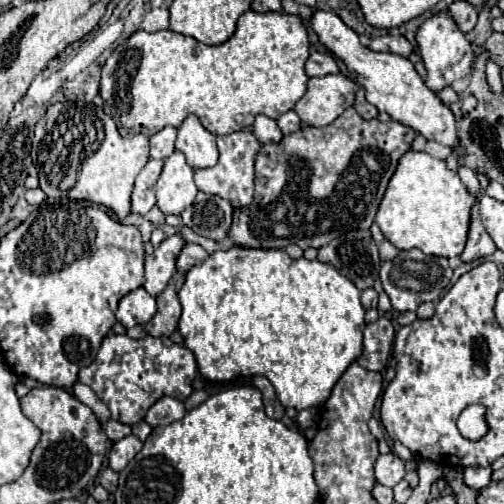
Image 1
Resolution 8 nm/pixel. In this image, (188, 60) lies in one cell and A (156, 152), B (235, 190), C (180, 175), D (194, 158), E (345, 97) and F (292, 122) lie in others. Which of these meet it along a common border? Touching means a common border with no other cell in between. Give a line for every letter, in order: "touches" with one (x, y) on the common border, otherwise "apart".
A: touches (162, 128)
B: touches (234, 132)
C: apart
D: touches (200, 121)
E: touches (303, 93)
F: touches (283, 113)

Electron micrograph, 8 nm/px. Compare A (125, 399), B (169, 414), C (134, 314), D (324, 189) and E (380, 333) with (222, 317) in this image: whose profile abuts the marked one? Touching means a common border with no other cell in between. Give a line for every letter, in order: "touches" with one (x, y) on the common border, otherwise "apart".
A: touches (193, 356)
B: apart
C: apart
D: touches (257, 247)
E: touches (362, 343)

